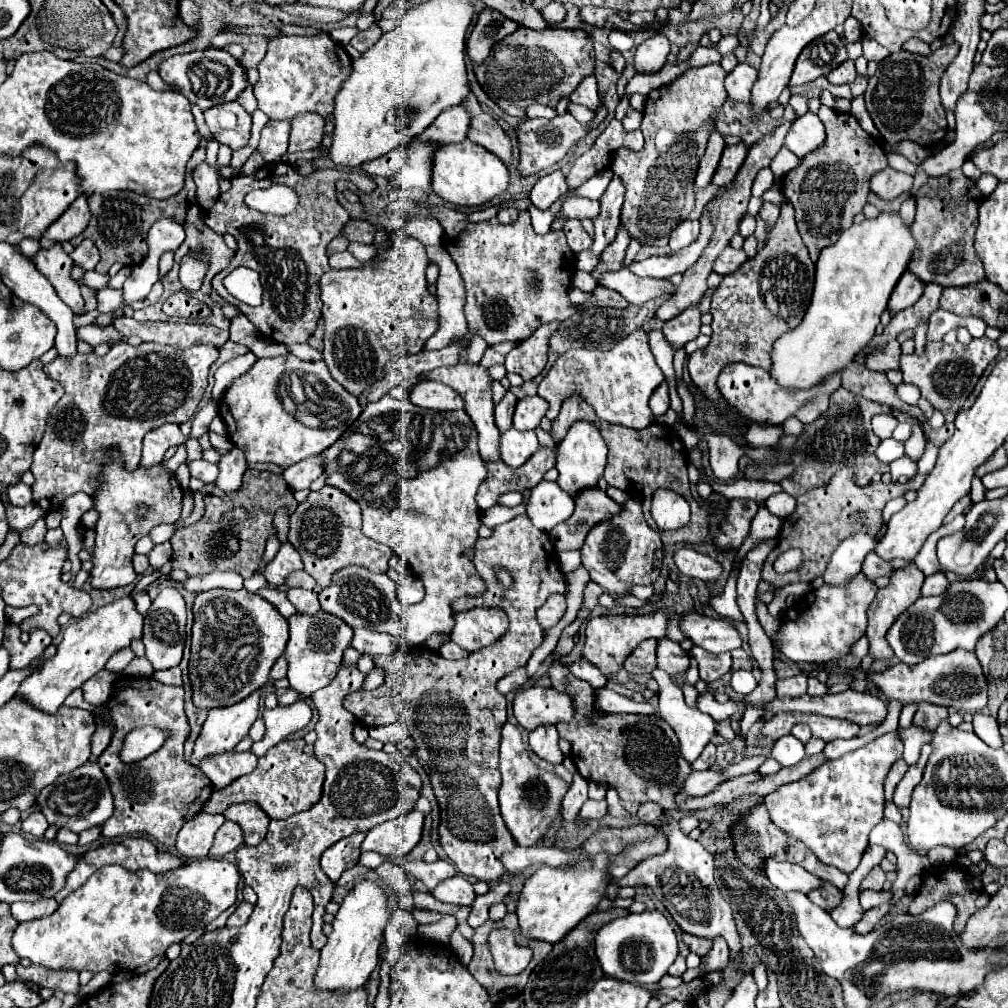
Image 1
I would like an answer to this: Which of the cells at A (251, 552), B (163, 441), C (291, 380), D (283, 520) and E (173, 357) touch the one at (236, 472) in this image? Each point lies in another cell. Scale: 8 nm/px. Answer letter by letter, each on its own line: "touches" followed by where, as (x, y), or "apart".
A: touches (242, 479)
B: apart
C: touches (243, 452)
D: apart
E: apart

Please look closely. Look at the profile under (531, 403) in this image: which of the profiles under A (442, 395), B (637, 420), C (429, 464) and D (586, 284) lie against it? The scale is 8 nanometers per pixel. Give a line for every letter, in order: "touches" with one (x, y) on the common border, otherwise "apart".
A: apart
B: touches (545, 400)
C: apart
D: apart

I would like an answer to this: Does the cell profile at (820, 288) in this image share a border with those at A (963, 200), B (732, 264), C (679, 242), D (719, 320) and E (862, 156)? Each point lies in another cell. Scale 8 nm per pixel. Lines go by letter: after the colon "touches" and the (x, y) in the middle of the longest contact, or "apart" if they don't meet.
A: touches (916, 244)
B: apart
C: apart
D: touches (792, 328)
E: touches (834, 242)

